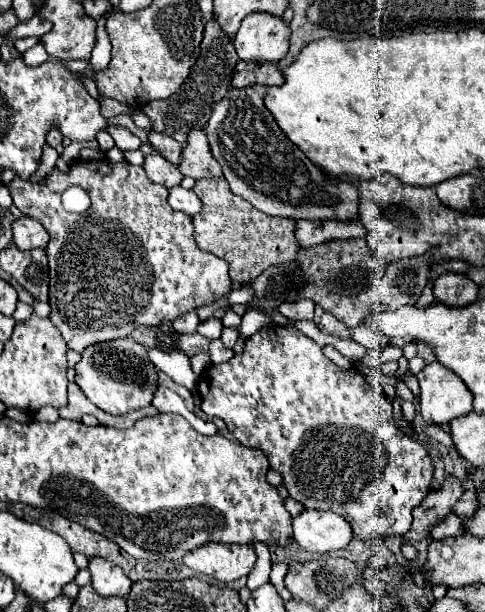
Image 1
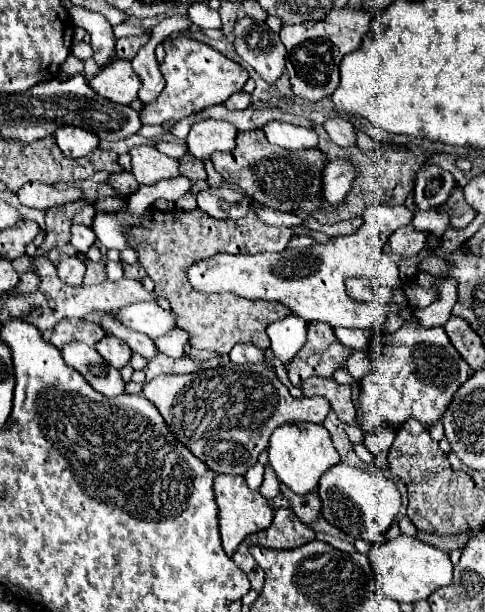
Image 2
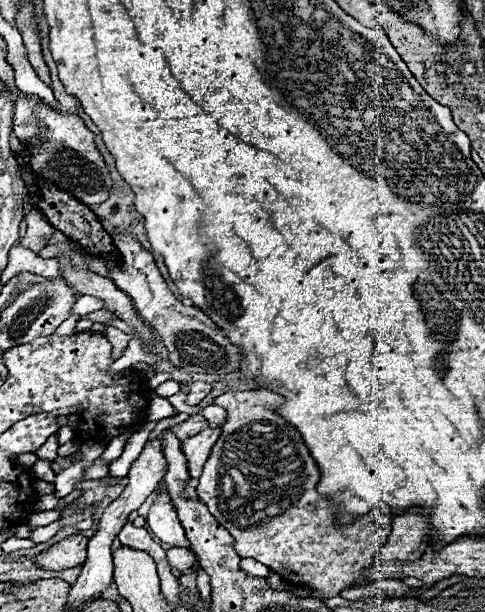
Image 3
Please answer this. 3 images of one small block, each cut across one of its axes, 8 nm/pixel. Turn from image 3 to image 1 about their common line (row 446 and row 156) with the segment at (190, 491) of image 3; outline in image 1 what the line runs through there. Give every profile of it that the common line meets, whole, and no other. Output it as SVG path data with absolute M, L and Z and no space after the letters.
M192 130L188 134L188 142L182 152L182 160L180 160L178 168L184 176L192 176L194 180L222 176L220 164L210 154L210 146L208 146L204 130Z

